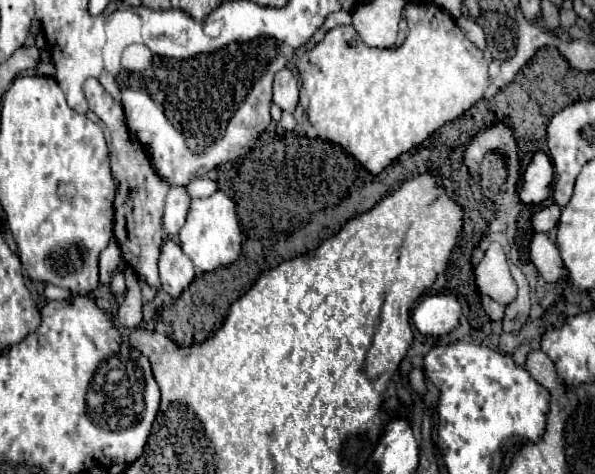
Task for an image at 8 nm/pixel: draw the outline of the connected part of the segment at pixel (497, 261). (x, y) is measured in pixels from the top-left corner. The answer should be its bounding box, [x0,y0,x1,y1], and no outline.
[476,243,516,303]

